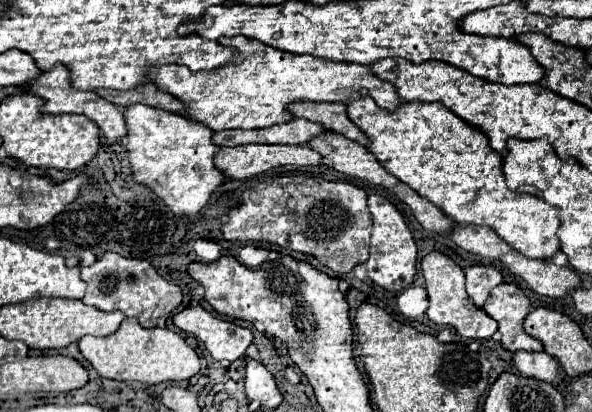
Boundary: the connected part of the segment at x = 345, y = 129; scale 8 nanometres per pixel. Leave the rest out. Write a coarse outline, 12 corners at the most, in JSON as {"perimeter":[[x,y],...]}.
{"perimeter":[[296,102],[292,114],[318,122],[362,146],[370,140],[348,118],[346,104]]}

